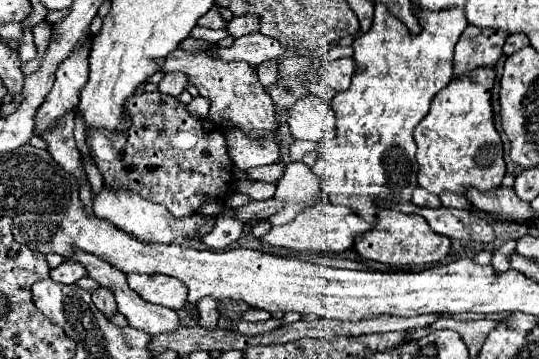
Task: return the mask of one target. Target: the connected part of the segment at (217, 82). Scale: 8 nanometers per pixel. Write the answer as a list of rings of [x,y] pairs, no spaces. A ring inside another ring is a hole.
[[[175,49],[167,55],[165,63],[161,65],[163,73],[171,71],[183,71],[189,75],[191,83],[199,89],[201,97],[207,97],[211,101],[209,119],[213,123],[229,123],[243,131],[249,139],[261,141],[261,139],[277,139],[279,135],[279,123],[275,121],[275,107],[273,99],[267,95],[265,87],[259,83],[259,77],[255,69],[245,61],[219,61],[211,59],[207,51],[181,51]]]

